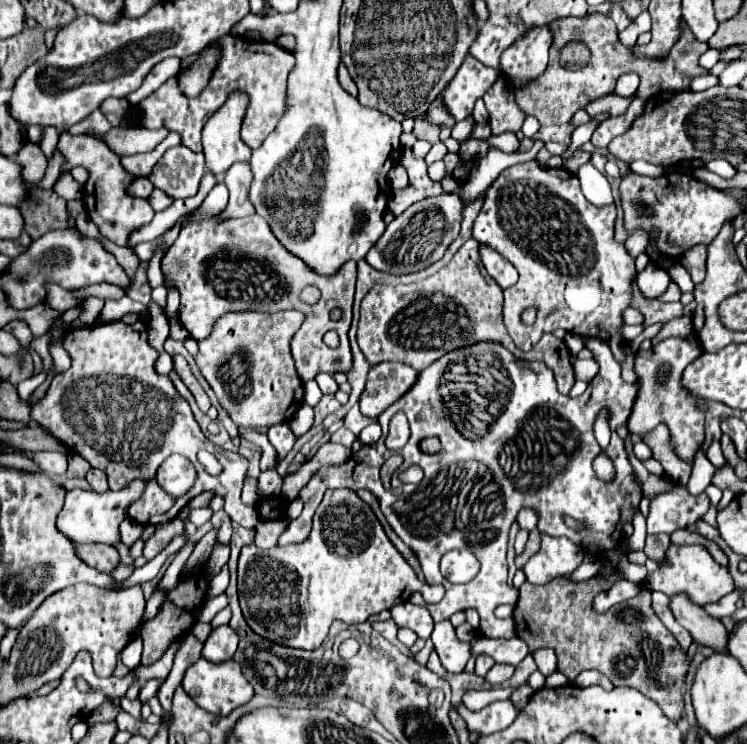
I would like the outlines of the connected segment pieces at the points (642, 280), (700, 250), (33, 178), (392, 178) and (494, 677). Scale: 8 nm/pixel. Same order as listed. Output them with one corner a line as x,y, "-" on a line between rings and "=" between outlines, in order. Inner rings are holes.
652,261
646,265
644,271
638,273
636,277
636,283
640,287
640,291
650,297
650,299
656,299
658,295
662,295
670,283
670,275
666,269
654,265
=
696,245
696,247
688,249
680,257
680,265
690,273
692,281
696,285
700,281
704,281
704,275
706,275
706,245
=
26,141
24,147
16,155
16,161
20,165
24,165
24,181
28,181
28,183
42,181
42,177
46,173
48,159
46,159
46,155
40,151
40,147
36,143
=
394,165
388,173
388,181
392,185
392,189
400,189
408,185
408,175
406,169
402,165
=
496,663
496,665
486,673
486,681
492,683
492,685
500,685
500,683
508,681
508,679
512,677
512,673
514,673
514,667
512,667
512,665
498,665
498,663

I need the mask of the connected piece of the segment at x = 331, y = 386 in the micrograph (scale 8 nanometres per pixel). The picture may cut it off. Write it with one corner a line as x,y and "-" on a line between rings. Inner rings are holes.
330,373
316,375
316,383
320,385
320,389
322,389
324,395
334,395
338,391
338,385
336,385
336,381
334,381
334,377

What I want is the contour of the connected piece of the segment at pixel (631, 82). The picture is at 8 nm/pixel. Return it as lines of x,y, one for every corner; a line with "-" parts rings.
622,75
622,77
618,77
614,93
628,97
628,95
634,95
636,89
638,89
638,75

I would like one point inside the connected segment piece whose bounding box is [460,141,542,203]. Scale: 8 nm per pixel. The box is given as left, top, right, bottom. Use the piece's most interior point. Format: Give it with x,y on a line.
485,170

